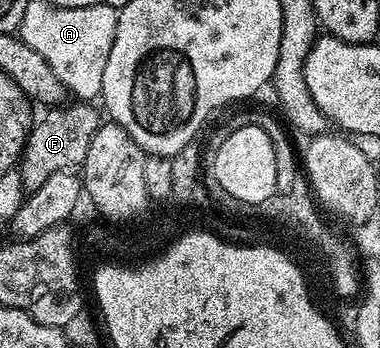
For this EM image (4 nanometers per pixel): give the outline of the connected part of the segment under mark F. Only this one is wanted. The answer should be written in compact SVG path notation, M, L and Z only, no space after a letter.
M75 101L47 109L40 120L29 129L24 151L18 164L18 173L25 189L34 192L56 171L74 170L83 165L86 150L98 126L101 125L97 110L88 102Z

